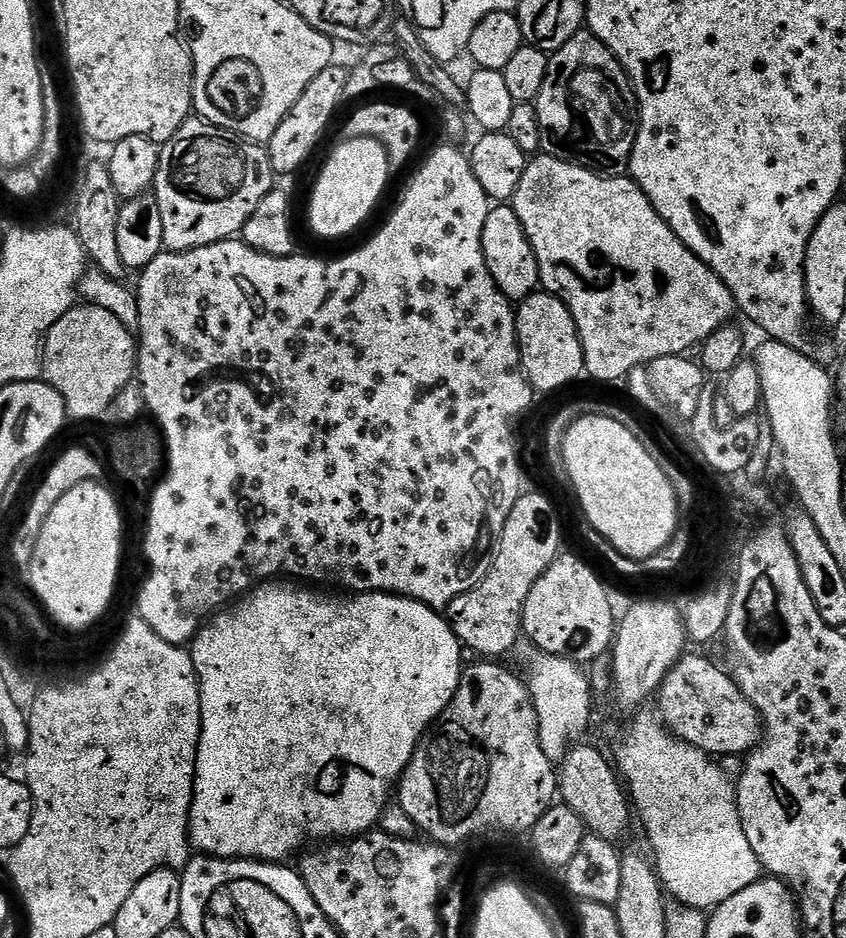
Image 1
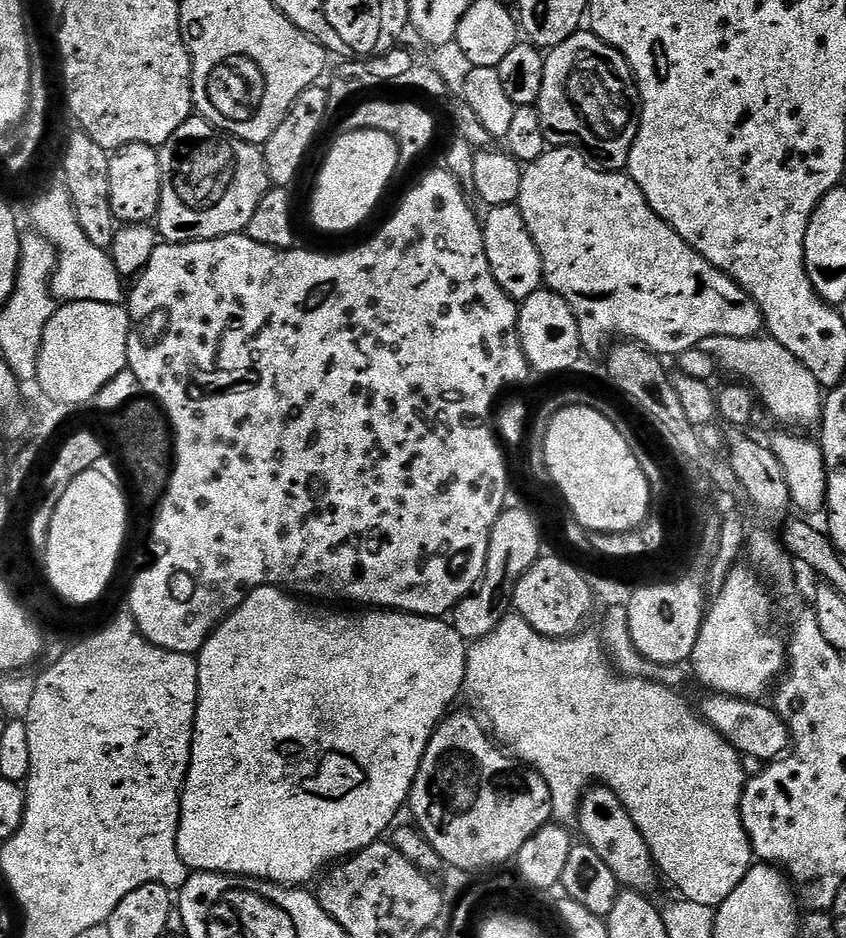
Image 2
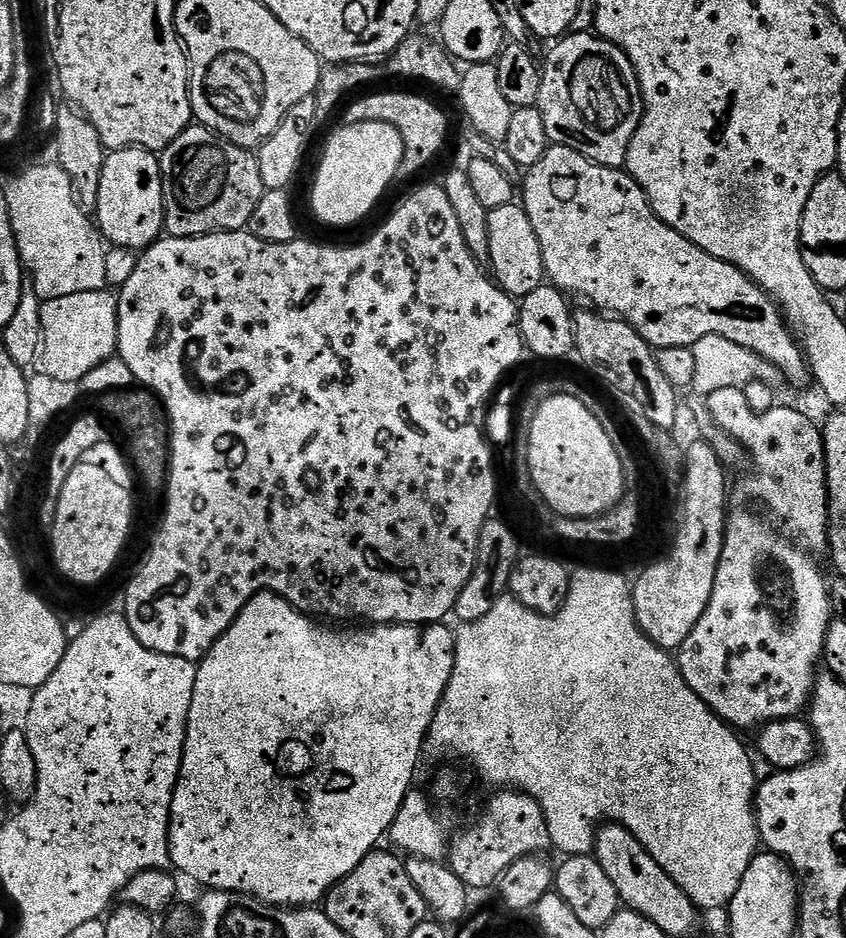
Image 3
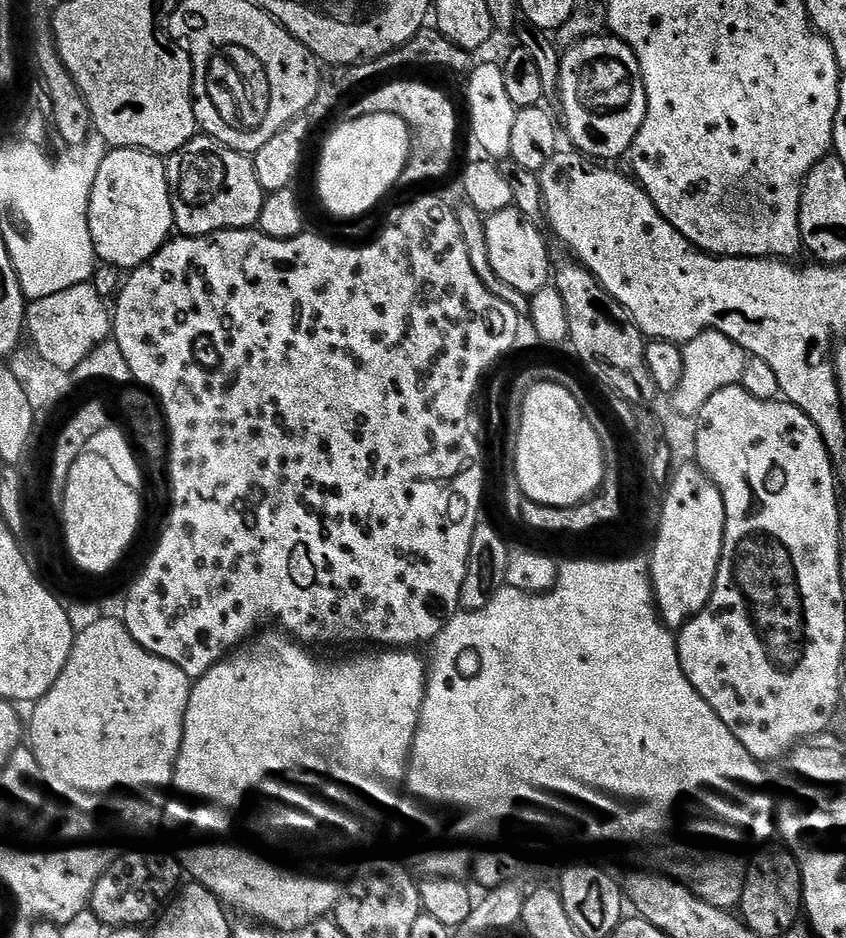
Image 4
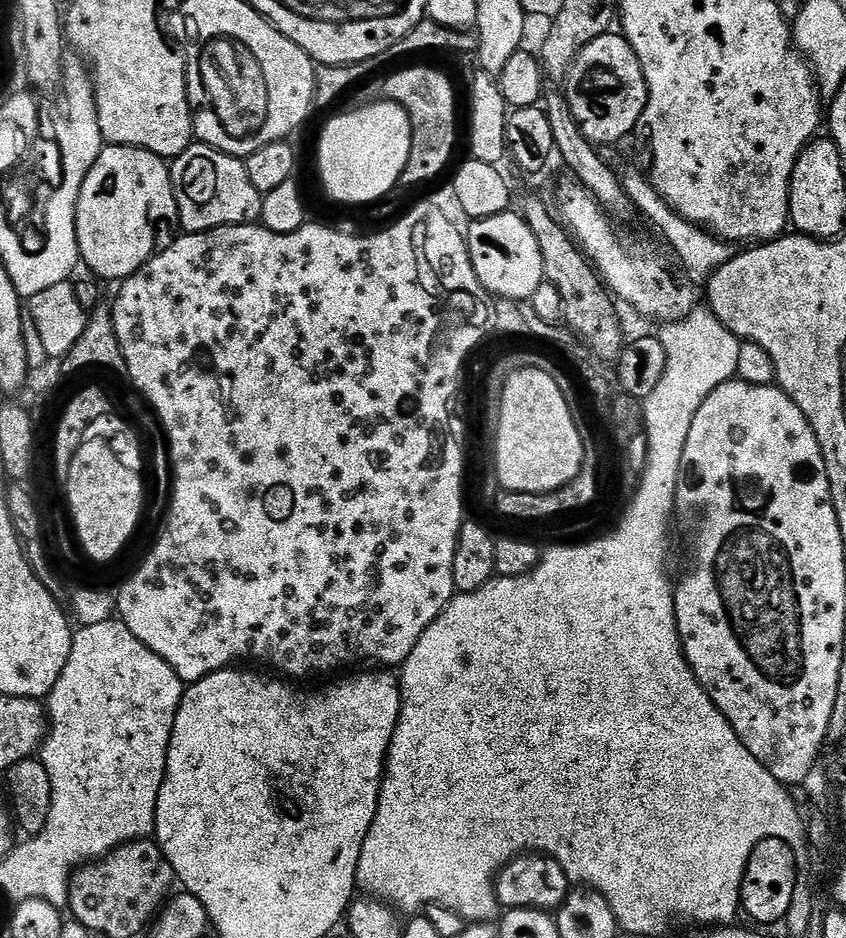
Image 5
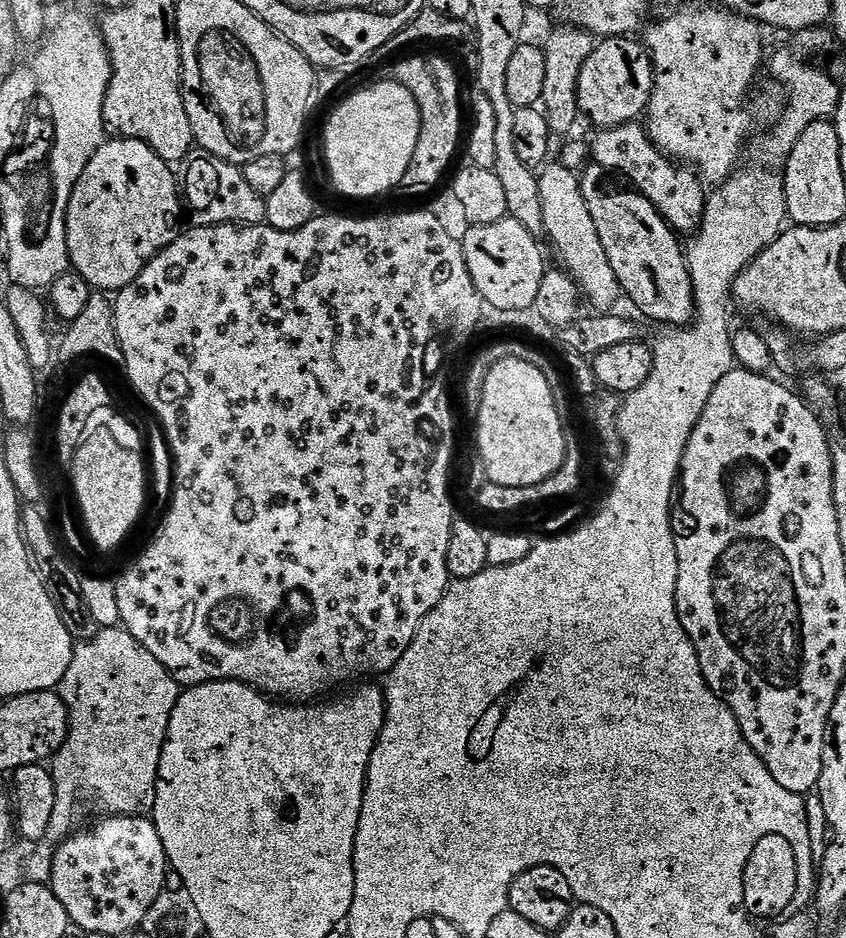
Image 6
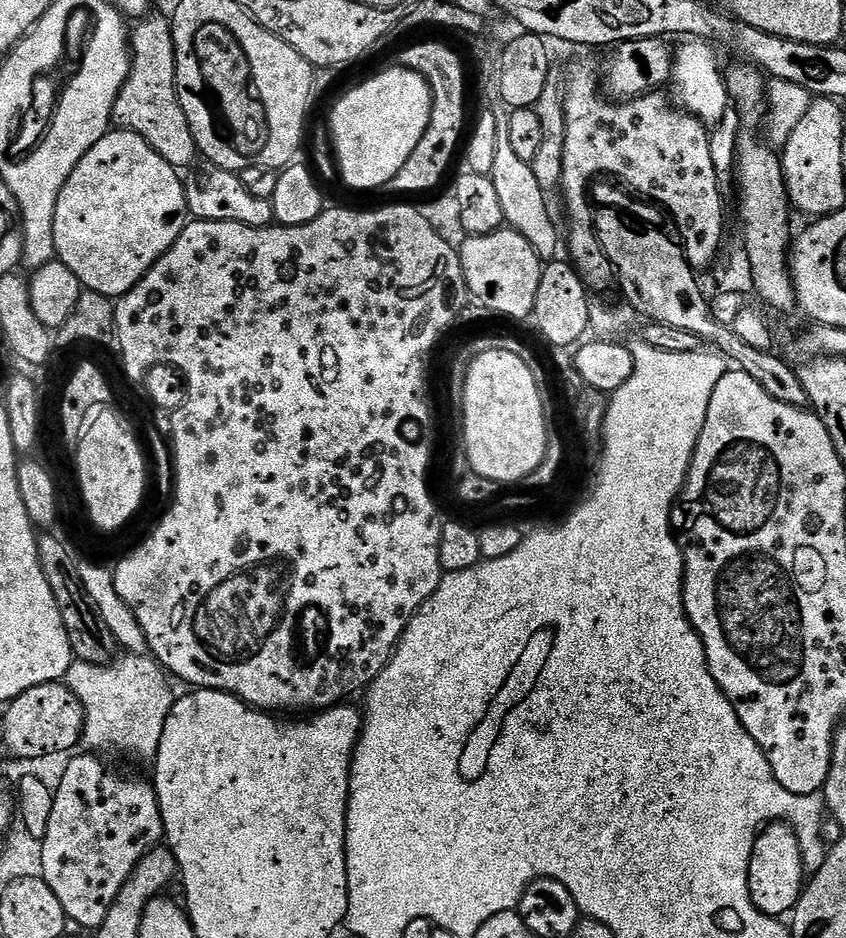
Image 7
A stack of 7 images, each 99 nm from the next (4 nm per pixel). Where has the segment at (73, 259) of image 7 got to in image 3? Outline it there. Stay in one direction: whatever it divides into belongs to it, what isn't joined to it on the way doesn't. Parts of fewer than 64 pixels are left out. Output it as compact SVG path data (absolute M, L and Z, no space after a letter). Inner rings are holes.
M118 148L105 155L94 220L101 237L117 248L143 250L161 239L165 231L164 191L157 153L147 148Z

